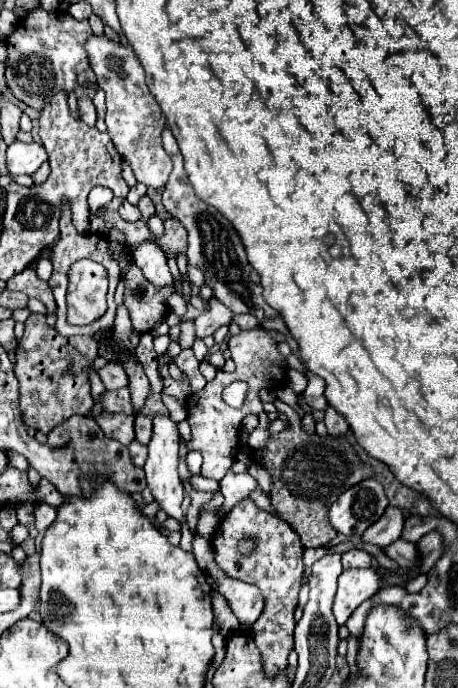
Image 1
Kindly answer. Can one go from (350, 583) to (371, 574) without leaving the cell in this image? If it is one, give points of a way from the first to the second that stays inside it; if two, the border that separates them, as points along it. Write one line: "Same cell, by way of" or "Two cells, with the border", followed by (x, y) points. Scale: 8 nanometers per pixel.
Same cell, by way of (354, 587)

